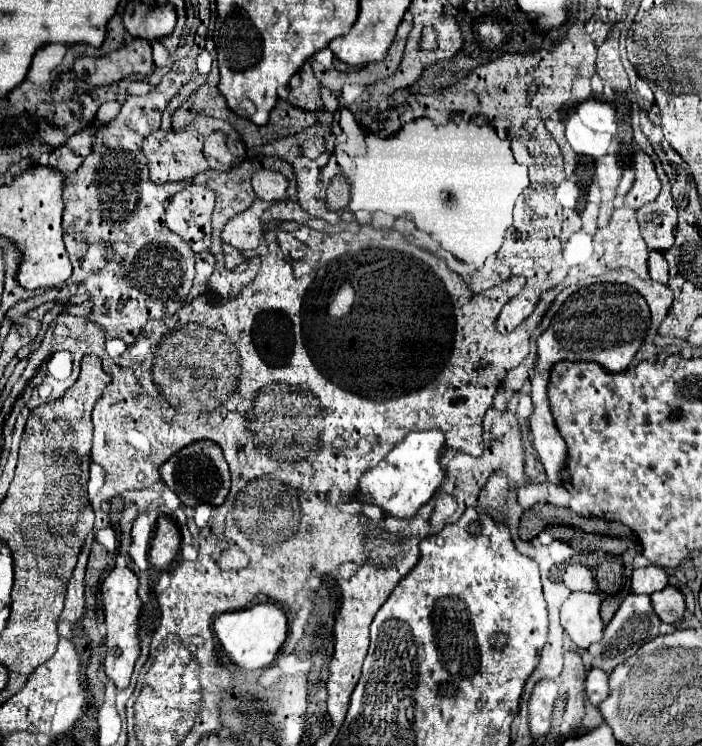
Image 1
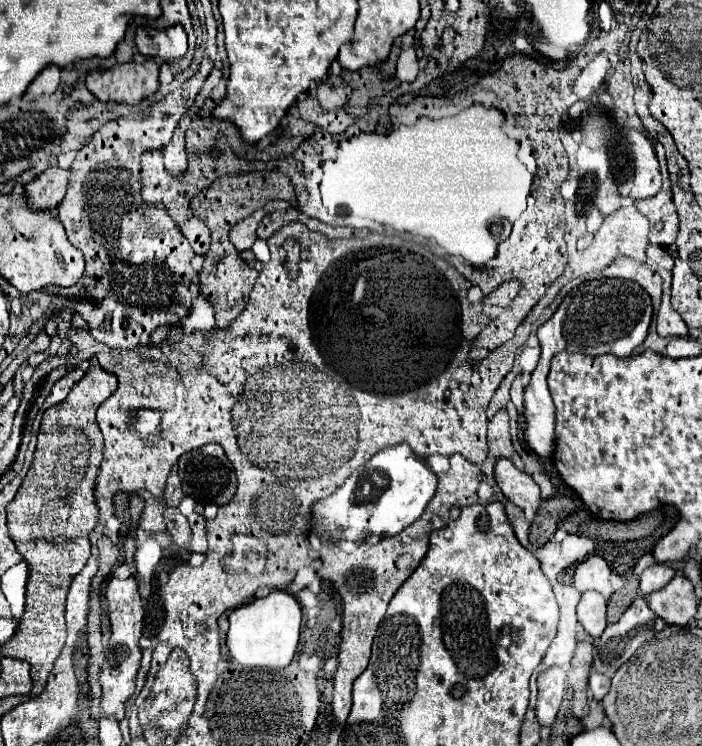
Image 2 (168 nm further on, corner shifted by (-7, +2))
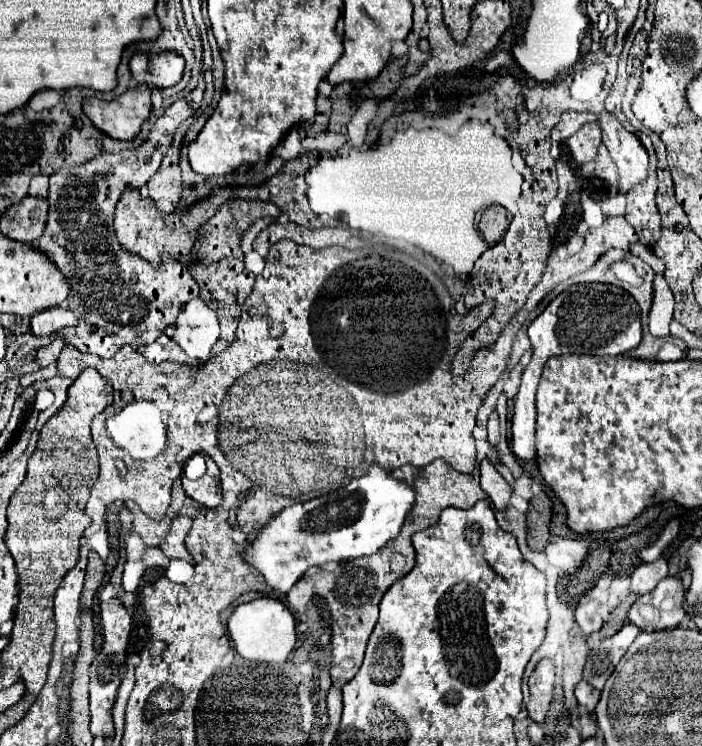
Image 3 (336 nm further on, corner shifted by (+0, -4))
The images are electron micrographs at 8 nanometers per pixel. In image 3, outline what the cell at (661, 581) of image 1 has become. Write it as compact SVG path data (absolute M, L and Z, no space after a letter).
M664 558L652 562L652 564L640 564L634 572L632 572L632 582L630 582L630 590L636 594L644 594L644 592L652 592L654 586L668 576L668 564Z

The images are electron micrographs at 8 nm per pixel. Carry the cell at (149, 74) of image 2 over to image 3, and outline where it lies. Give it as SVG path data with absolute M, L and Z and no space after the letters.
M146 86L128 90L114 102L104 102L98 98L84 100L84 114L90 122L102 134L116 140L134 140L144 120L148 120L150 110L150 90Z

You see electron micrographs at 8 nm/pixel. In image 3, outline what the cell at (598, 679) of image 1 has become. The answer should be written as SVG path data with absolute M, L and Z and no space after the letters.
M582 680L582 682L576 684L576 692L574 694L578 698L578 704L582 704L592 714L596 704L598 704L598 700L600 700L600 692L596 688L592 688L588 682Z

